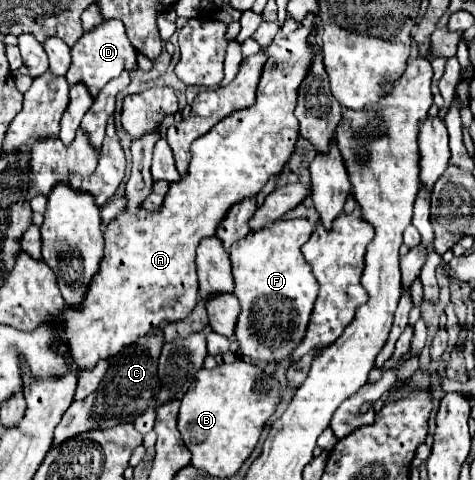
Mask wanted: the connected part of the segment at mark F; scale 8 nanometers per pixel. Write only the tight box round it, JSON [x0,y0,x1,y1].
[231,218,317,362]

